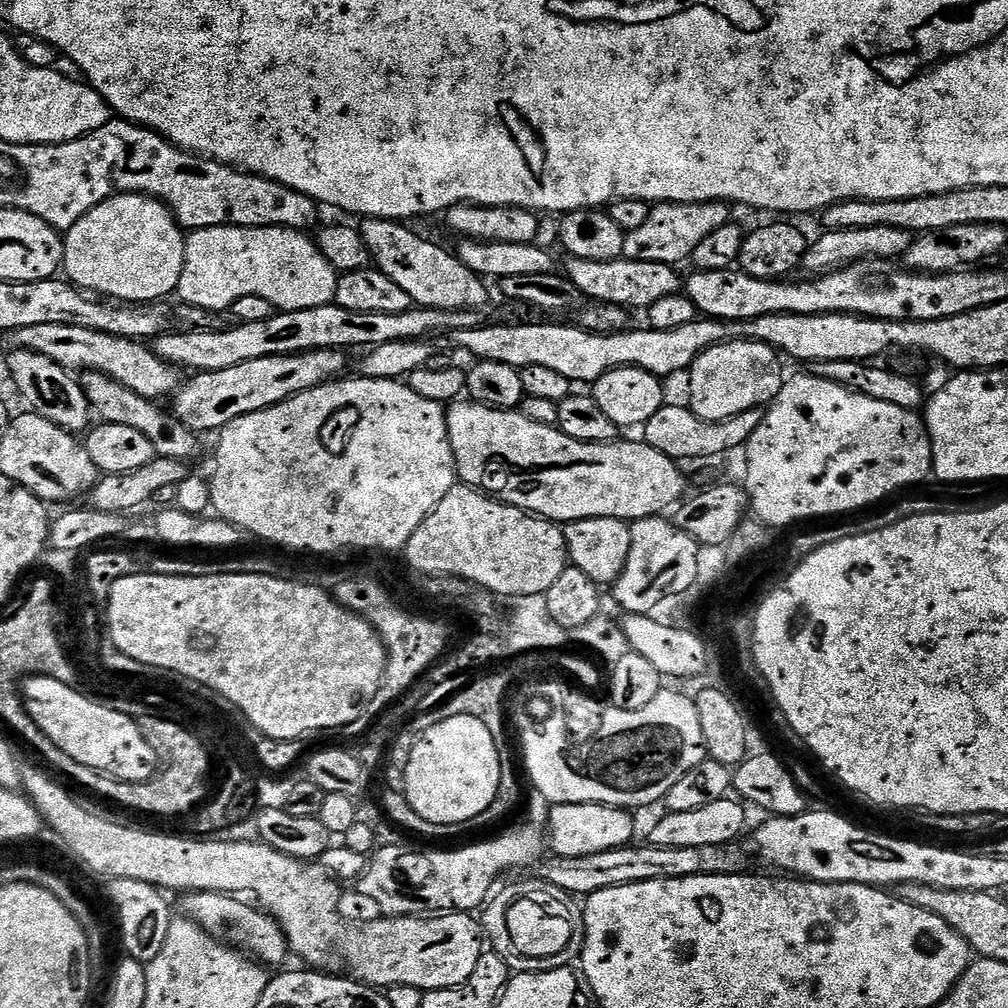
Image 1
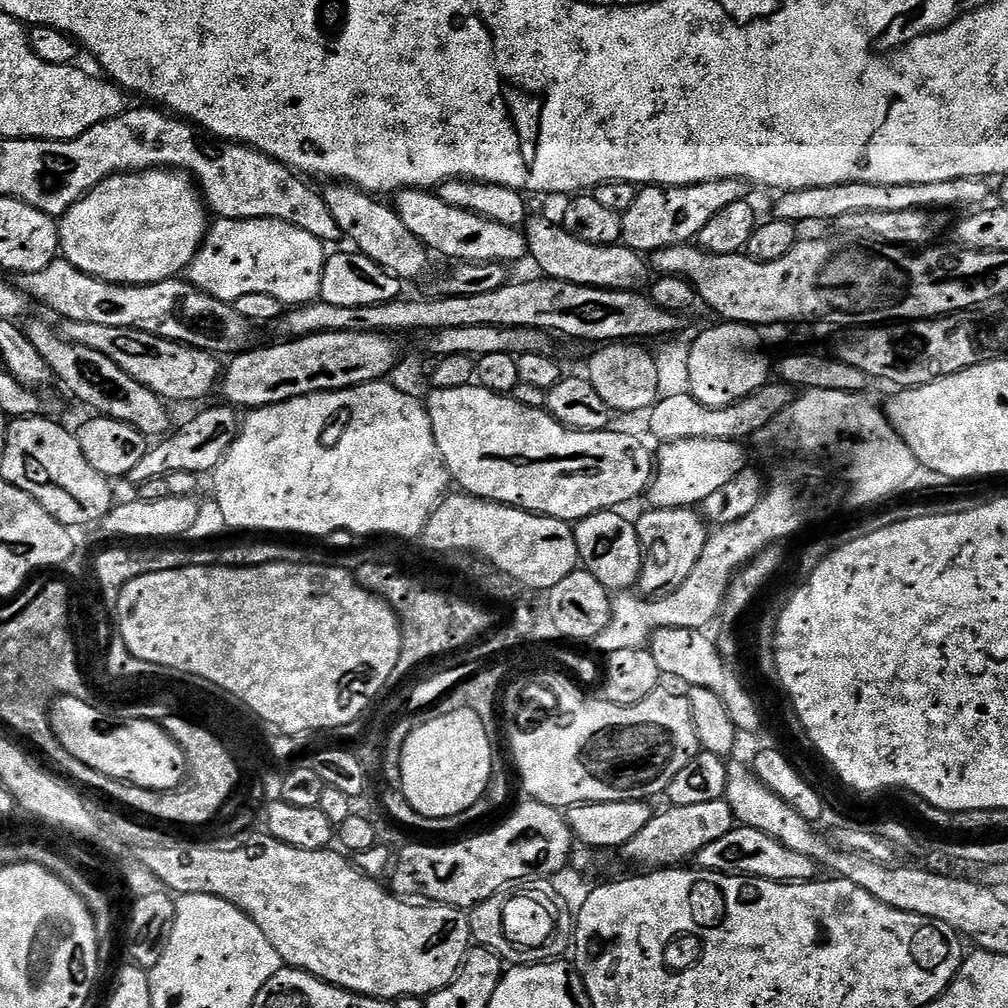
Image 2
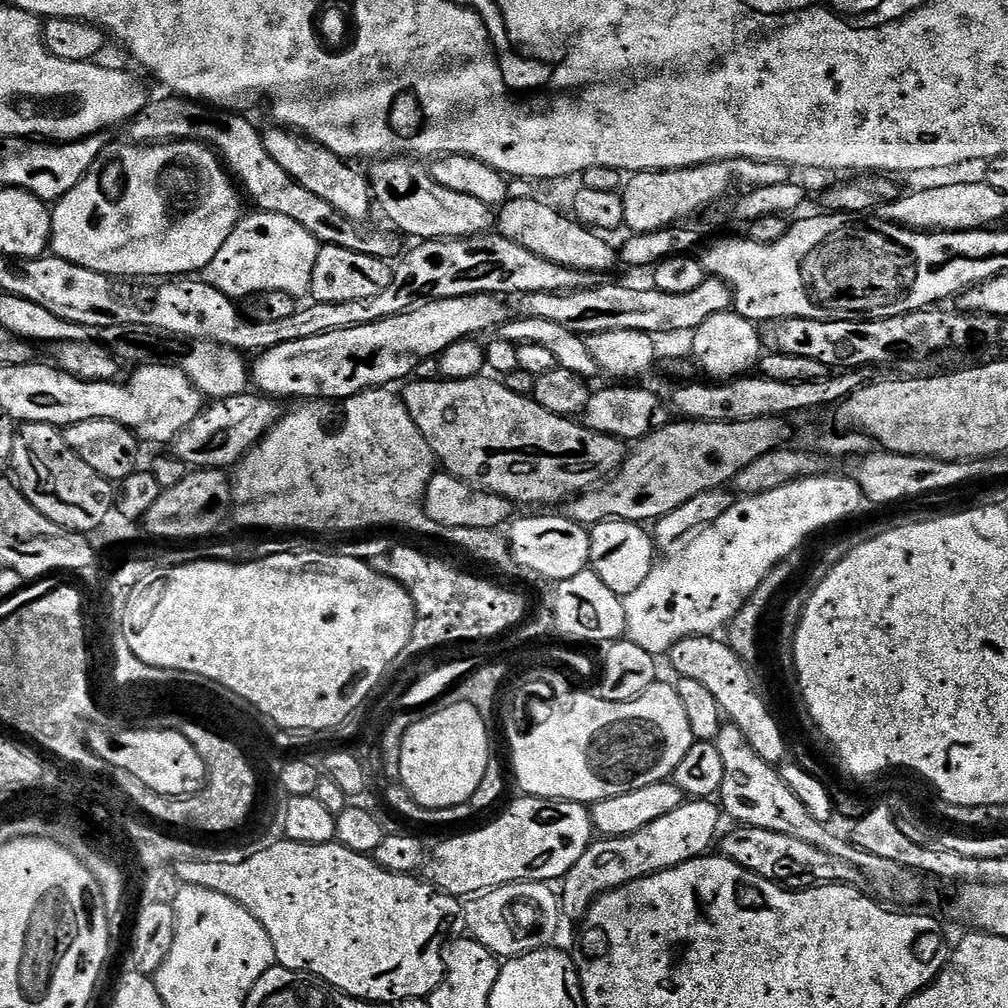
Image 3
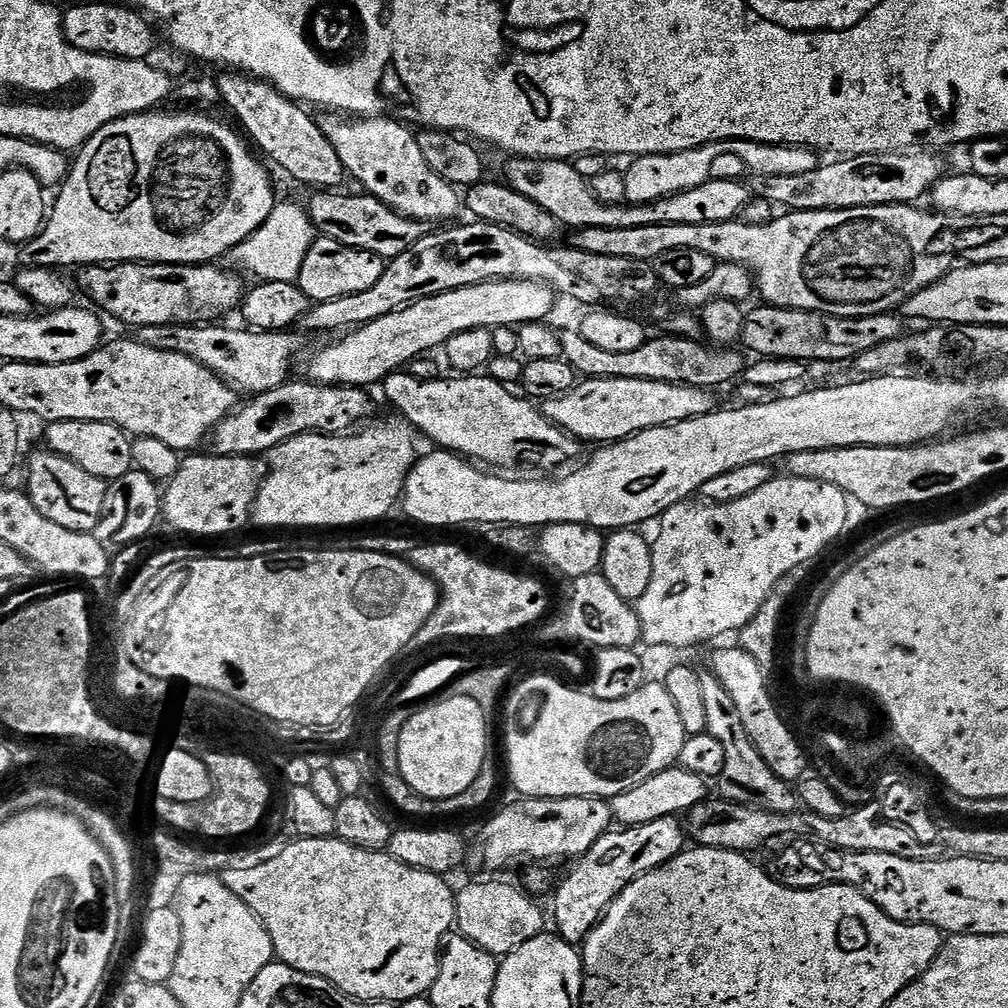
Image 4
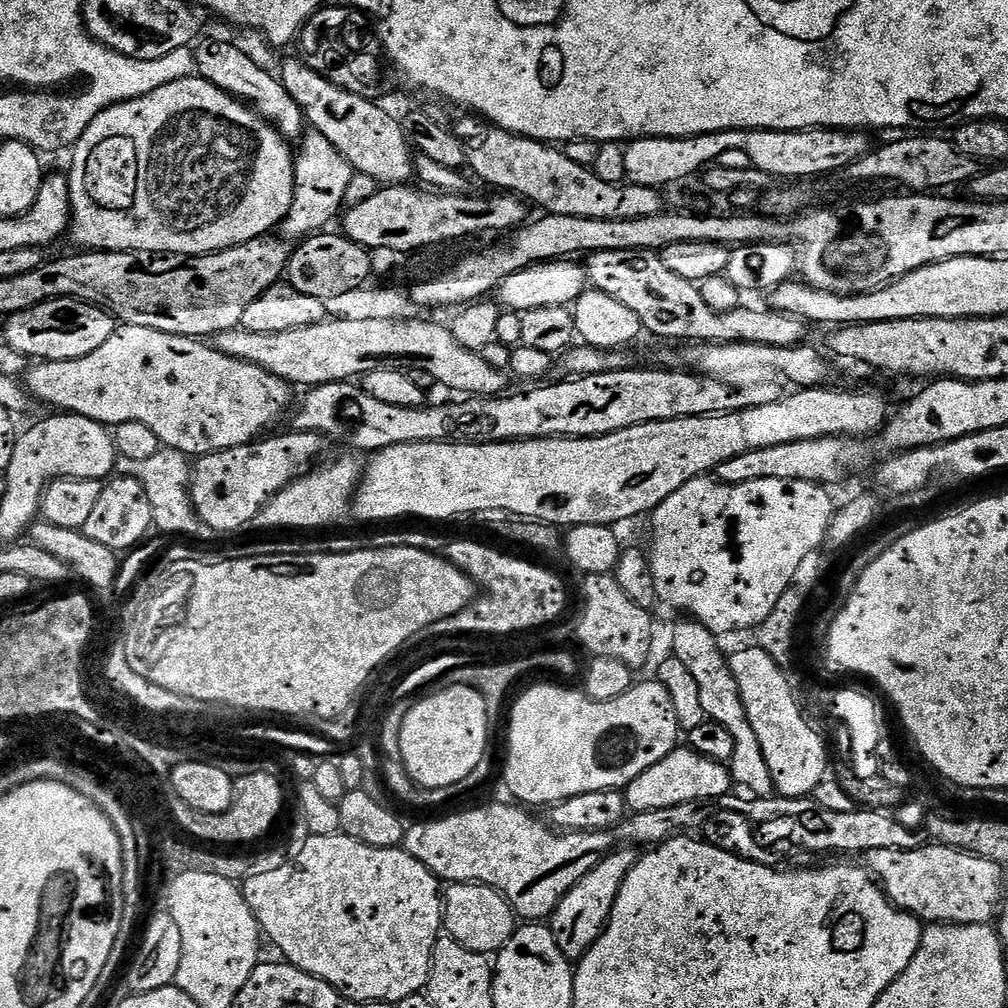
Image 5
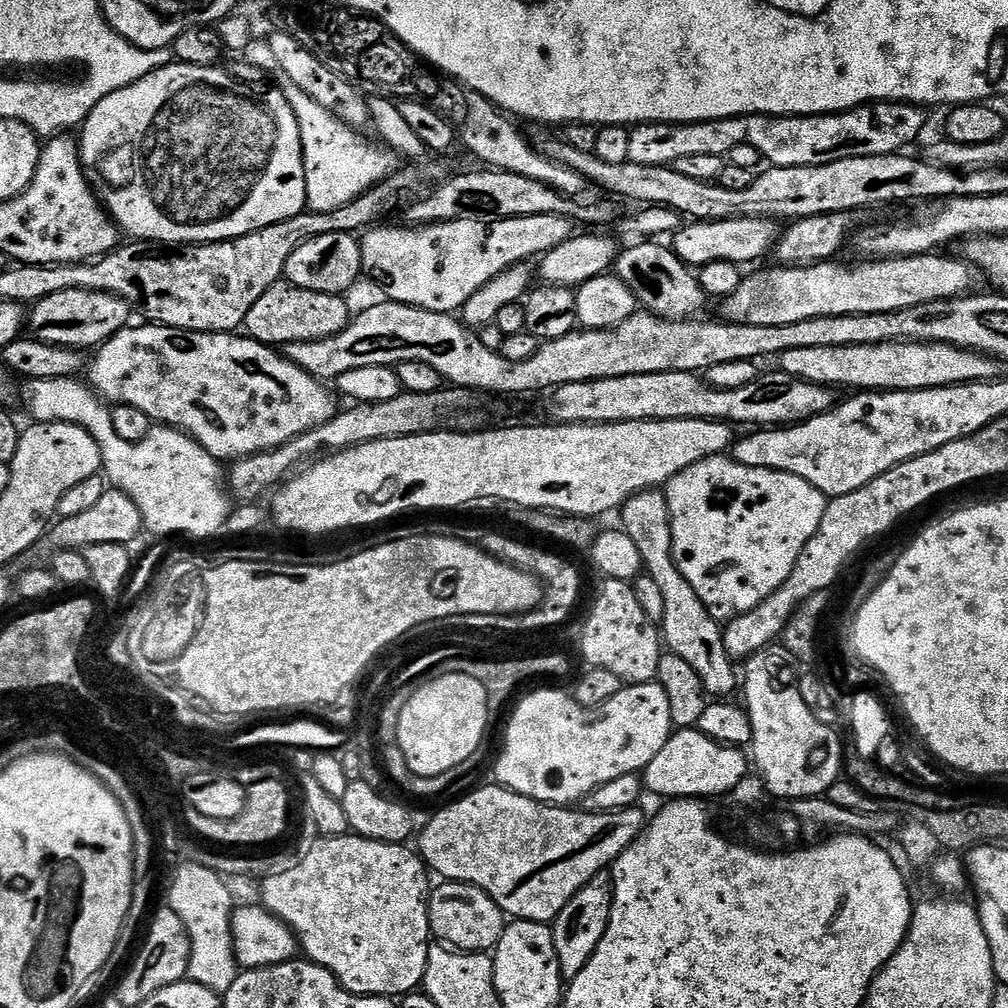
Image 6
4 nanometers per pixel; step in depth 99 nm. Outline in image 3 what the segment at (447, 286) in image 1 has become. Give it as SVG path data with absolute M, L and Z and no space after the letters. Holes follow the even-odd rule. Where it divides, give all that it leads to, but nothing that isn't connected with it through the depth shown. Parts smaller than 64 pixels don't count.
M272 126L269 132L263 133L266 150L270 150L270 158L290 174L310 194L318 194L318 198L330 202L338 214L342 214L347 220L364 222L364 219L374 212L374 197L370 191L370 180L367 175L355 172L353 165L345 160L343 156L335 156L330 150L322 145L316 144L307 136L299 135L287 128Z

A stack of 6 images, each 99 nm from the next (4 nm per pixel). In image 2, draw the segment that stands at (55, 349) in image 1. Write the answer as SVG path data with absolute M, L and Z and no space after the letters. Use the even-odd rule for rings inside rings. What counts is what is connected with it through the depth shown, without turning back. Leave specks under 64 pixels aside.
M73 320L67 321L63 326L65 328L62 328L62 334L67 340L73 340L75 344L90 346L92 350L98 350L98 354L106 354L106 358L110 358L110 362L118 362L118 366L122 366L122 370L126 370L126 374L130 374L130 378L134 378L138 382L142 382L142 386L154 390L154 394L158 394L165 402L200 400L203 396L210 395L215 388L217 391L218 385L221 383L221 357L201 348L195 348L189 344L179 344L154 334L146 334L137 328L98 326L94 322L74 322Z

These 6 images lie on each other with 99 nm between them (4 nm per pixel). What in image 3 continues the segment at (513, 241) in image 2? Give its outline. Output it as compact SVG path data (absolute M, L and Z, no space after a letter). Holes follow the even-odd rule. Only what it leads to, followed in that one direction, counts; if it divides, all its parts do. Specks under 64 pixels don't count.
M410 156L380 158L371 165L370 191L375 203L384 211L391 227L405 237L417 236L417 241L457 240L467 236L483 236L494 228L494 212L491 207L470 194L458 194L458 190L446 190L434 182L431 171L424 168L419 159Z

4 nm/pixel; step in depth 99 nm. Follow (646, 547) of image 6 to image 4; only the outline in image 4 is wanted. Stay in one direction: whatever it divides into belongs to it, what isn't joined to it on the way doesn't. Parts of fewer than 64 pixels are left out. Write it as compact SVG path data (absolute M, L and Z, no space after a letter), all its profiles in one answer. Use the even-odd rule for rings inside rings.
M711 670L700 672L702 695L706 709L706 726L708 733L726 750L726 766L722 766L722 774L718 777L719 795L735 804L745 804L751 808L761 808L767 812L794 812L798 808L798 796L790 789L789 781L778 778L770 766L762 758L762 754L754 746L752 739L746 734L746 726L742 726L742 714L738 714L738 706L734 706L734 698L722 686L720 679Z

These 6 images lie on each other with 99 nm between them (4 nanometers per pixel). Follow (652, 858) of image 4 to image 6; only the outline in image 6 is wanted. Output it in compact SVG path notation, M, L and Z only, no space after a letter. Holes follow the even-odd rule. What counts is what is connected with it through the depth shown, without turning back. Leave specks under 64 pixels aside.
M605 870L599 872L562 910L552 921L552 937L554 938L554 950L558 954L558 966L565 981L570 982L582 974L586 962L598 950L598 942L602 942L602 934L606 934L606 926L610 922L610 910L614 902L614 886L612 885L612 873Z

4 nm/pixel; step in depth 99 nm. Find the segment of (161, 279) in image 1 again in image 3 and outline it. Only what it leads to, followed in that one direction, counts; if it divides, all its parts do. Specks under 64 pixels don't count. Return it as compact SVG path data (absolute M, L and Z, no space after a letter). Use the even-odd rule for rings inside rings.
M173 140L167 144L150 144L147 146L135 142L123 143L109 143L94 162L94 166L90 166L90 170L82 178L82 182L78 182L78 186L74 186L74 190L70 190L70 194L66 194L62 199L55 201L54 207L51 209L51 255L61 256L66 262L86 266L86 270L101 272L109 278L117 278L116 276L184 278L189 274L199 273L210 262L210 258L214 258L214 254L218 254L218 250L222 250L226 238L230 238L234 226L242 219L242 211L240 212L241 189L234 183L228 169L224 166L223 160L216 155L213 149L209 148L207 144L200 143L199 140Z

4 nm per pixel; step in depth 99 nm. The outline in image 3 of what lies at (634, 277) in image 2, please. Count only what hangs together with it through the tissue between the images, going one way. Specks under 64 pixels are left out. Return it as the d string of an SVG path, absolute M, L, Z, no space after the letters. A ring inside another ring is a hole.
M520 196L509 198L499 205L494 216L494 228L499 235L510 238L510 242L518 242L518 246L526 246L530 254L538 254L538 258L550 258L550 262L558 262L558 266L573 268L579 272L598 272L607 274L618 264L618 252L607 244L601 233L585 228L571 215L559 212L540 200L527 200Z

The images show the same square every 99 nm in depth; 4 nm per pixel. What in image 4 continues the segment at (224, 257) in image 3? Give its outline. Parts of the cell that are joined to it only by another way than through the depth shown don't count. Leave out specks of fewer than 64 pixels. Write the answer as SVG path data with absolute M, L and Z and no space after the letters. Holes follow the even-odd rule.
M280 202L270 218L266 218L266 222L262 222L262 226L254 230L252 237L232 249L231 267L241 273L249 272L250 275L257 276L255 279L260 282L269 280L295 284L300 278L302 262L306 262L306 254L317 239L318 233L312 226L311 215L305 209L303 212L296 204Z

